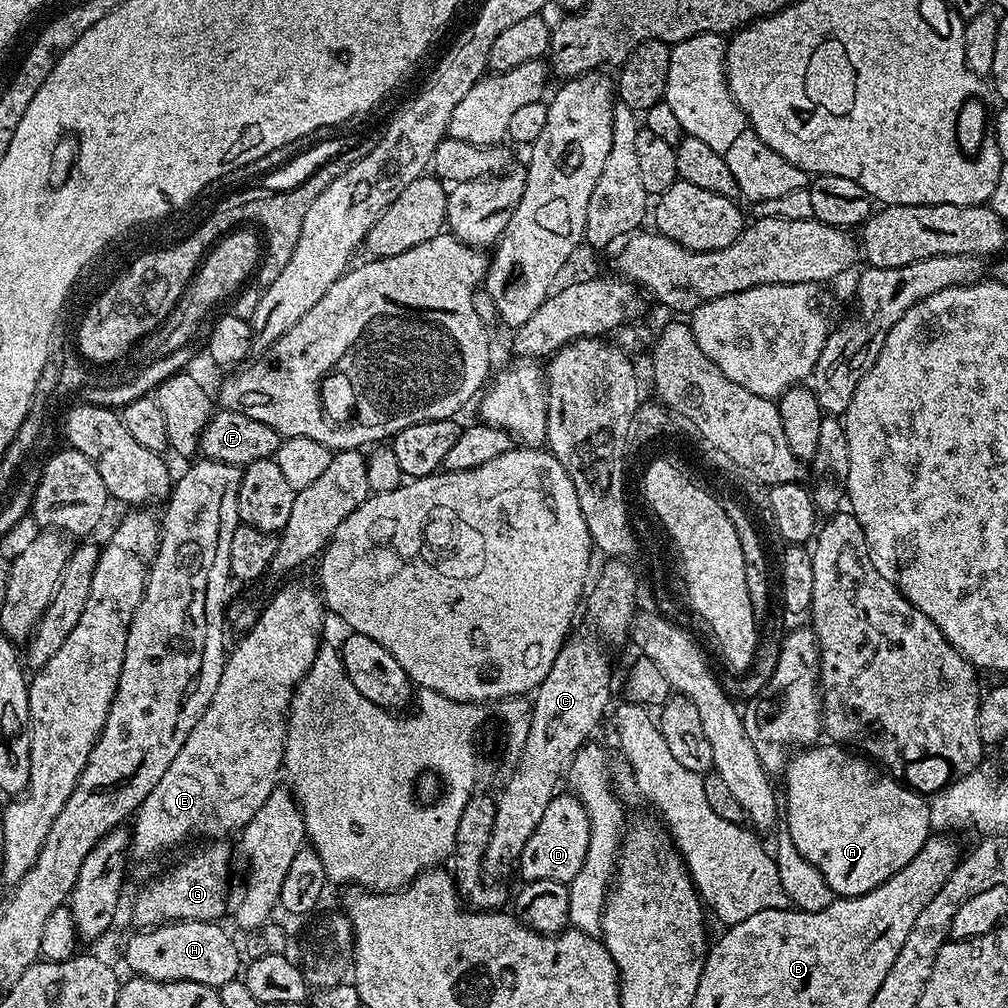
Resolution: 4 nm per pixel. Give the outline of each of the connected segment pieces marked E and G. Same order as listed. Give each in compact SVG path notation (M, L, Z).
M288 584L276 593L272 601L259 609L254 626L239 637L236 649L227 653L222 682L206 706L206 714L198 718L186 746L178 750L170 770L162 774L162 782L146 794L142 806L134 813L136 825L130 828L130 856L133 861L152 860L163 848L172 848L180 844L191 832L202 832L206 838L224 838L227 832L235 833L245 828L262 810L262 802L278 787L284 762L284 743L288 737L288 708L292 704L292 695L296 685L310 670L317 650L320 649L326 609L317 589L299 588Z
M208 842L205 848L188 856L184 864L176 864L169 872L152 880L136 896L132 904L132 916L141 929L155 928L173 920L211 920L221 919L224 912L224 891L228 888L228 863L233 863L234 852L224 842Z

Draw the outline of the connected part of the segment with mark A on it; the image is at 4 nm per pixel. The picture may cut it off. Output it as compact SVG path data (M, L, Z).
M824 742L797 751L789 759L782 779L782 804L786 809L786 820L788 816L786 830L801 858L816 867L826 886L837 897L861 896L874 890L898 874L902 866L909 864L914 854L918 854L929 836L933 835L932 809L929 801L919 796L919 791L881 770L871 759L853 754L835 743Z

